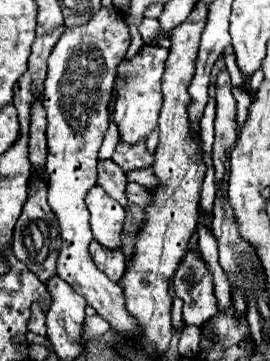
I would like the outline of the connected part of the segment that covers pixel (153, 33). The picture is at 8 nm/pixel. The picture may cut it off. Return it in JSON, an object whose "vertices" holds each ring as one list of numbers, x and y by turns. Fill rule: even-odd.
{"vertices":[[144,18,142,24,140,24,140,34,144,38,146,44,156,44,166,49,170,49,171,42,168,36,162,36,162,26,160,26,160,20,150,20,150,18]]}

